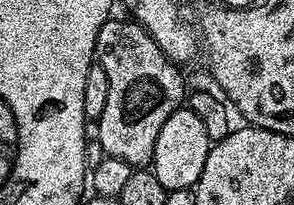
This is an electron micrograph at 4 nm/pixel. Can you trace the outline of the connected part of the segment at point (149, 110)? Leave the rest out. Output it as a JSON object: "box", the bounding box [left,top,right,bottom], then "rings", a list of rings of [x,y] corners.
{"box":[95,17,185,168],"rings":[[[109,17],[108,21],[102,24],[102,28],[98,28],[95,61],[102,68],[102,72],[106,72],[110,93],[106,95],[106,108],[98,120],[97,126],[100,127],[96,134],[100,137],[100,146],[107,157],[126,160],[126,164],[133,168],[144,168],[152,161],[154,140],[158,140],[158,131],[162,129],[162,124],[166,124],[166,116],[181,109],[185,101],[184,78],[180,75],[181,67],[170,61],[162,48],[158,48],[155,40],[136,21],[127,17],[116,17]]]}

